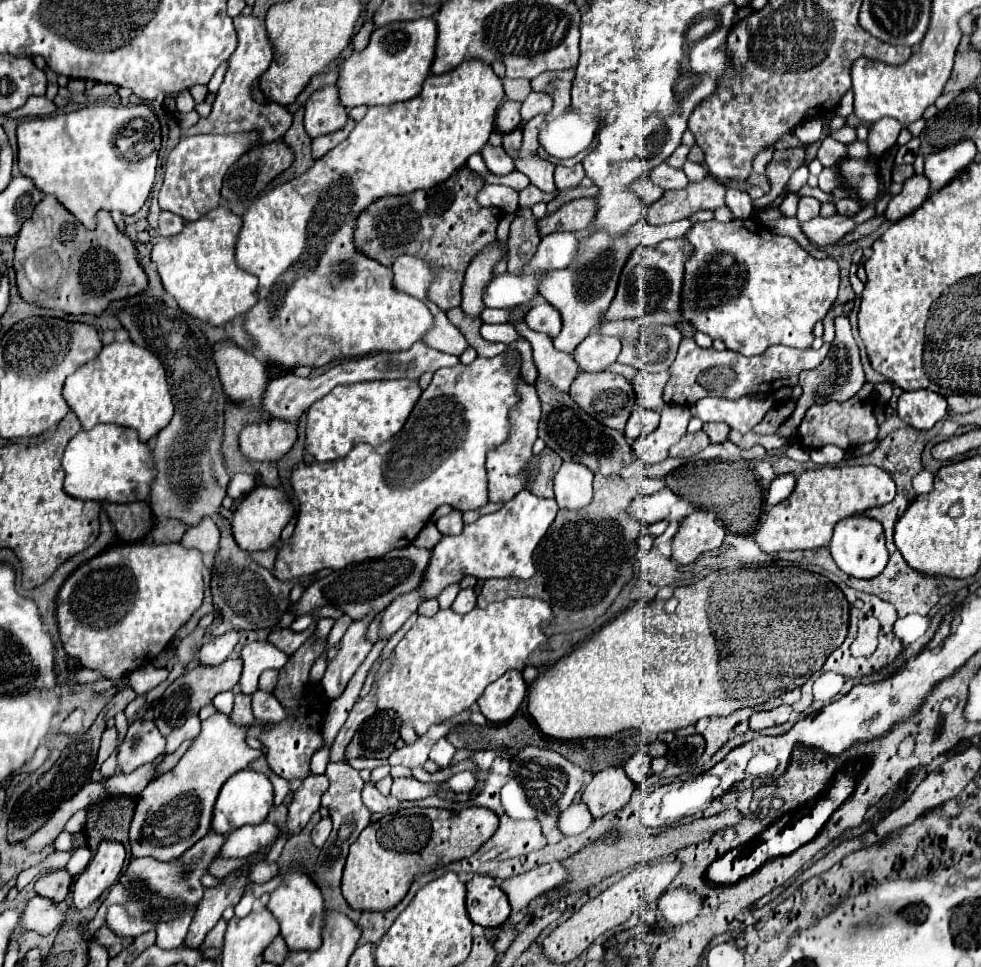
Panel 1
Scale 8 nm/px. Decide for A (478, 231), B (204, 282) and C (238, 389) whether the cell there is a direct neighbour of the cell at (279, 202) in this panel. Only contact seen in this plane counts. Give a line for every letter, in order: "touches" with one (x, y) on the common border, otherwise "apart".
A: touches (386, 196)
B: touches (244, 269)
C: touches (259, 359)

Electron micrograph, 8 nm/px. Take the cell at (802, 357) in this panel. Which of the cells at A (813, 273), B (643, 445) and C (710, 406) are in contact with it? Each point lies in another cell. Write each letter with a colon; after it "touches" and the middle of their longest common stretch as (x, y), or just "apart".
A: touches (765, 349)
B: touches (677, 404)
C: touches (730, 398)

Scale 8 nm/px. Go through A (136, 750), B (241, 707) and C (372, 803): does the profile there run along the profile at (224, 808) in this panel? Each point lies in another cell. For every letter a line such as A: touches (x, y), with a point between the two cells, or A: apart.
A: apart
B: apart
C: apart

